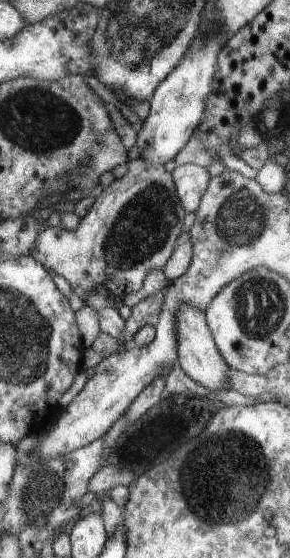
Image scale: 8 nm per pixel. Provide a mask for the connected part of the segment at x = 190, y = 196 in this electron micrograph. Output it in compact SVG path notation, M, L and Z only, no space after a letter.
M184 164L175 166L171 174L183 210L187 214L194 213L198 209L202 195L206 192L209 184L210 176L208 172L202 166Z

